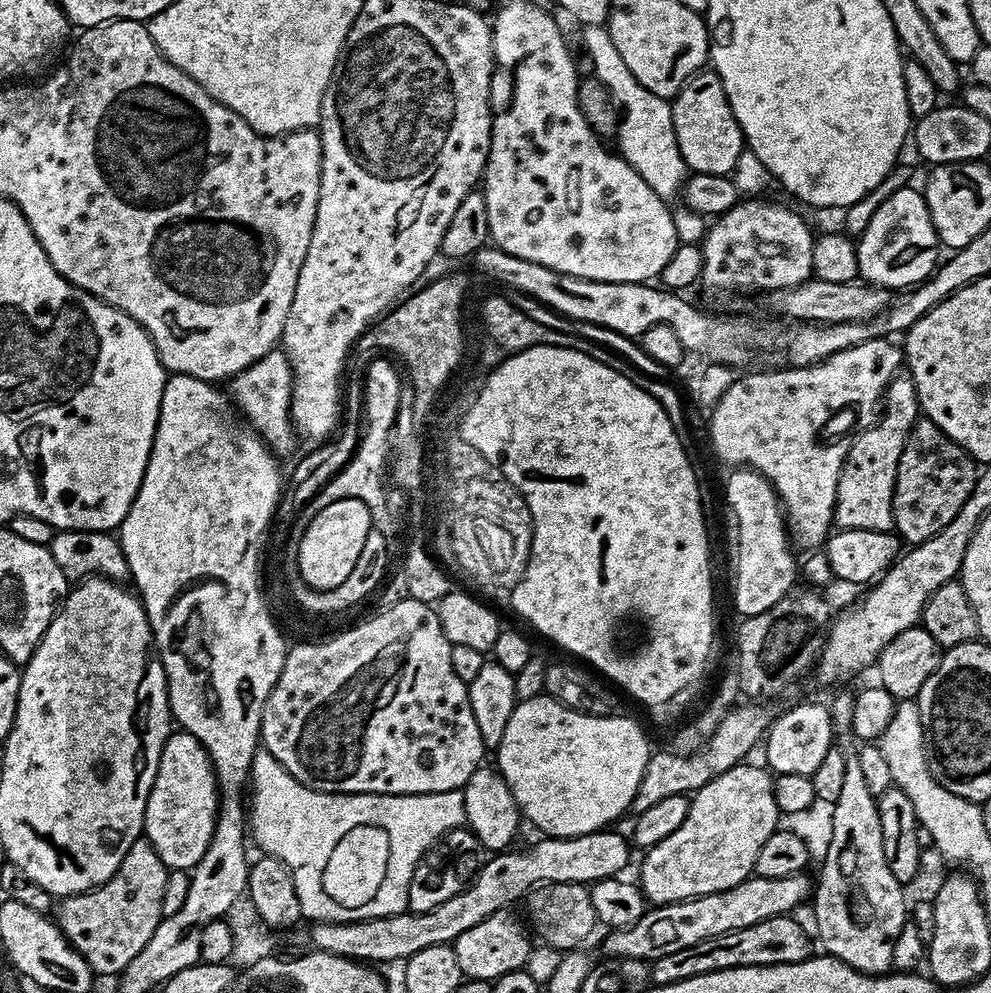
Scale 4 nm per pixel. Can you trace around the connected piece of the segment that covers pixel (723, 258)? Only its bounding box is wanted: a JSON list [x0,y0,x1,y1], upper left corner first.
[699,198,814,294]

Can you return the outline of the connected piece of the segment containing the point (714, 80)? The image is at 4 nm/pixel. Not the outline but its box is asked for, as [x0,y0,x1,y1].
[670,70,746,176]

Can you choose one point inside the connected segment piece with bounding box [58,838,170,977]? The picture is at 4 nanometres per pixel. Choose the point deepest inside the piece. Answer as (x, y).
(107, 926)

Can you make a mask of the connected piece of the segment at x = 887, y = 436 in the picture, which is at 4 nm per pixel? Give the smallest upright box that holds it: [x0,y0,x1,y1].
[832,374,921,531]

